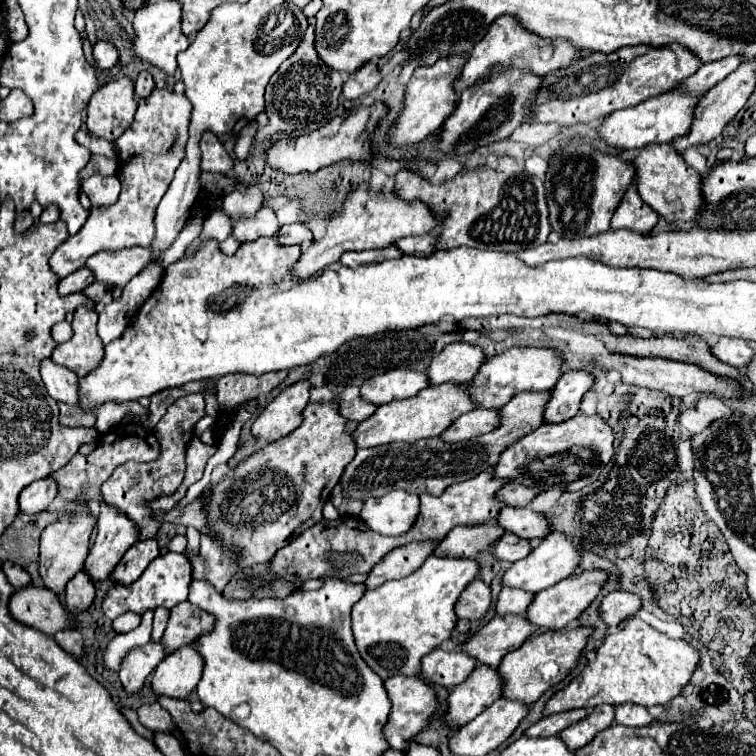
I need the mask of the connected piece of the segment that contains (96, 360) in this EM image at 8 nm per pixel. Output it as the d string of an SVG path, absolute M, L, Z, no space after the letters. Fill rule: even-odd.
M80 306L72 320L74 336L68 342L58 344L52 354L56 364L70 368L80 378L100 366L100 358L104 358L104 344L96 334L96 322L98 312Z

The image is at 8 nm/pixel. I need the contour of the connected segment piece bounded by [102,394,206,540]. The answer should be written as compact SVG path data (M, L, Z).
M190 394L190 396L178 398L154 428L156 440L160 442L160 458L148 464L140 464L140 462L120 464L116 466L112 476L102 484L102 500L116 506L118 510L122 510L128 518L132 518L138 524L140 540L156 536L162 522L154 518L154 512L150 510L148 502L164 494L174 494L180 482L184 480L186 448L188 448L188 442L194 438L194 426L202 416L206 416L204 394Z

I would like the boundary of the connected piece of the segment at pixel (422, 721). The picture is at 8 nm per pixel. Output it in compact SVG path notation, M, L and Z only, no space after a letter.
M394 676L394 678L386 680L384 686L386 686L386 692L392 702L392 714L390 714L388 724L384 726L384 734L386 734L392 750L404 750L404 748L408 748L408 742L430 724L432 714L440 708L438 694L422 678L410 678L410 676Z

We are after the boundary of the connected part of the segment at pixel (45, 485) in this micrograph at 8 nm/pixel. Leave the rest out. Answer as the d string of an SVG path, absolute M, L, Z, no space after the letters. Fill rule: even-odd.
M52 478L36 480L22 490L22 494L20 494L20 512L24 512L24 514L44 512L50 506L50 502L54 500L56 494L58 494L56 480L52 480Z

